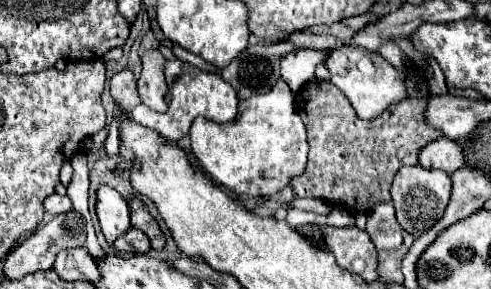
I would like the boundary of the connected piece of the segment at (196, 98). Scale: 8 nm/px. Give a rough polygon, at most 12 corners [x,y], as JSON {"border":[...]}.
{"border":[[166,61],[166,113],[140,104],[128,119],[172,143],[198,115],[230,123],[236,91],[216,73]]}

